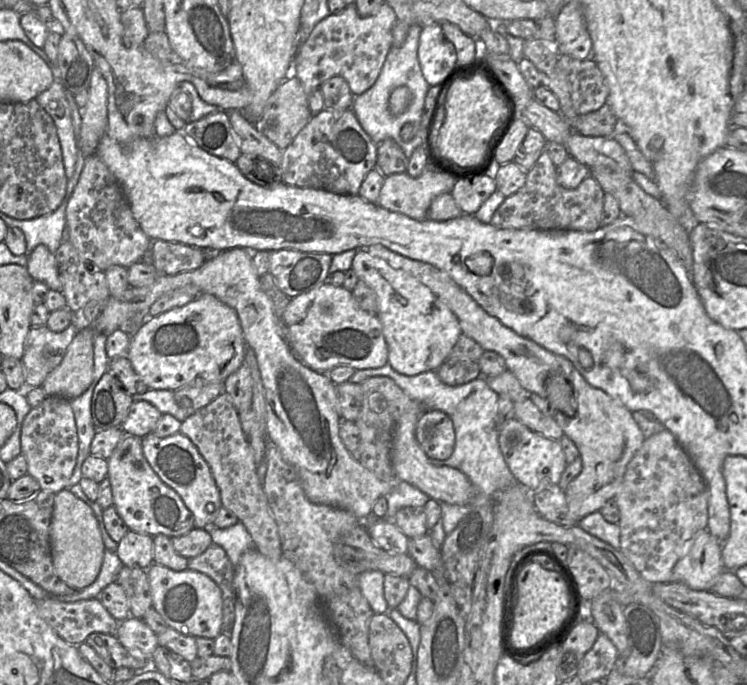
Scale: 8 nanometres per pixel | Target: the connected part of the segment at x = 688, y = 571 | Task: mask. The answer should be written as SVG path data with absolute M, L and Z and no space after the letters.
M705 529L692 540L673 568L673 581L696 591L711 591L725 571L722 562L723 543Z

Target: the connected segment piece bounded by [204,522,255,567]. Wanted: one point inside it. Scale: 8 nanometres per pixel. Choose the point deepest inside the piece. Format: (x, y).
(235, 540)

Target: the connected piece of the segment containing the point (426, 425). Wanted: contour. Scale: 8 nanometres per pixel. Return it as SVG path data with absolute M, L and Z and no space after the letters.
M427 410L420 415L415 431L416 440L430 460L446 460L455 446L452 420L438 410Z

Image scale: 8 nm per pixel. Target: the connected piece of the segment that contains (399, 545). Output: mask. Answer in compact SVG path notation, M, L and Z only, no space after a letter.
M378 519L366 527L371 539L379 548L389 553L408 553L408 537L393 520Z

